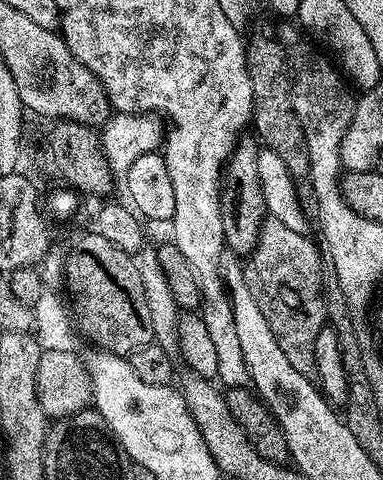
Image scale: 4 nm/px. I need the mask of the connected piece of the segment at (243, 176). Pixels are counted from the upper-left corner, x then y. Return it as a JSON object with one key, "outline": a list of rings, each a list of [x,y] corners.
{"outline":[[[242,136],[238,140],[229,160],[223,166],[221,175],[221,218],[225,247],[230,254],[233,252],[237,259],[248,257],[255,247],[261,225],[267,216],[263,187],[260,186],[259,170],[256,166],[259,145],[252,136],[249,137]]]}

